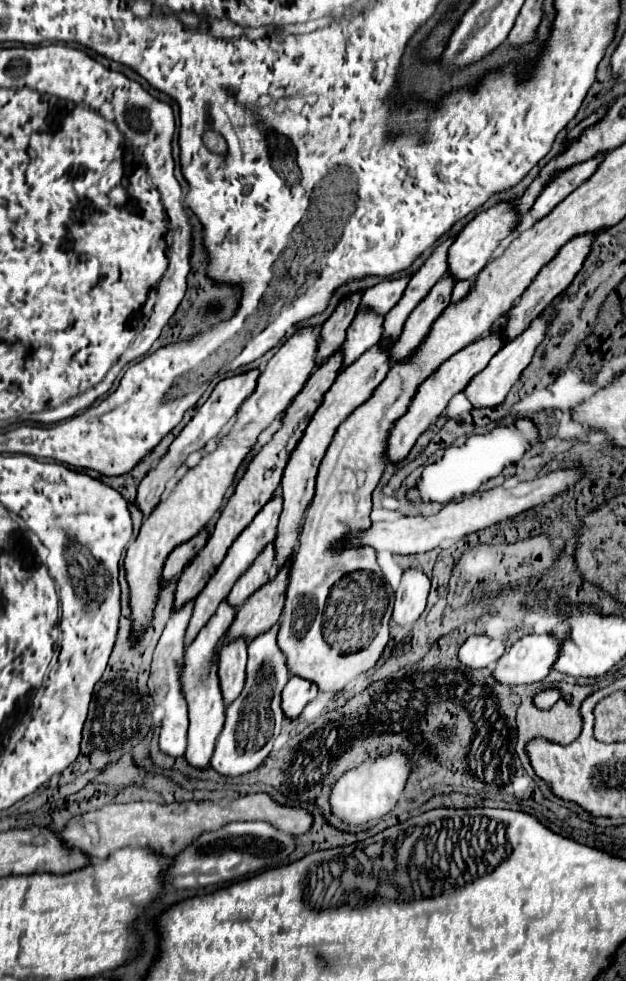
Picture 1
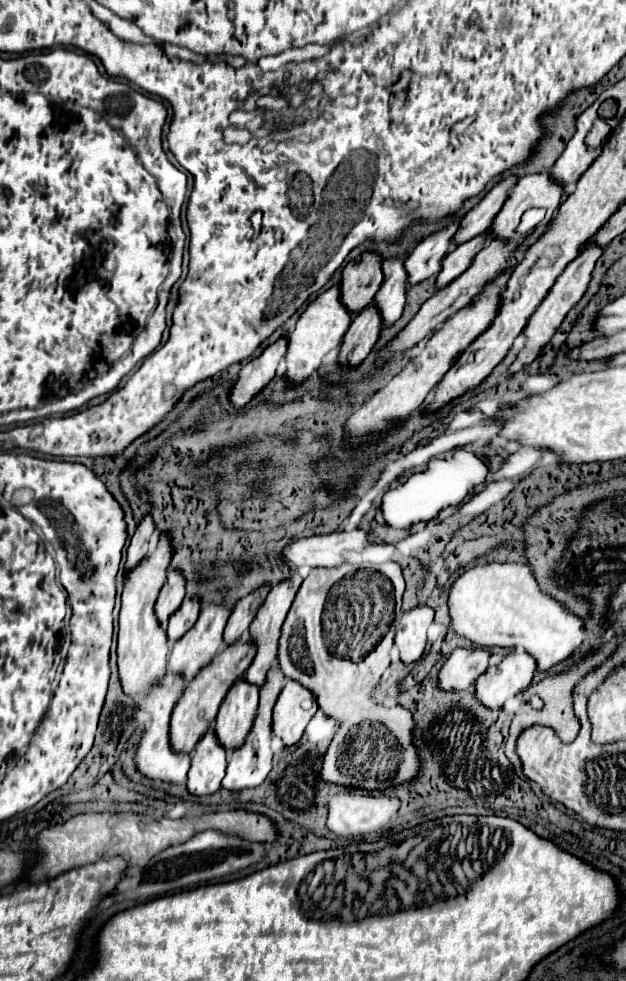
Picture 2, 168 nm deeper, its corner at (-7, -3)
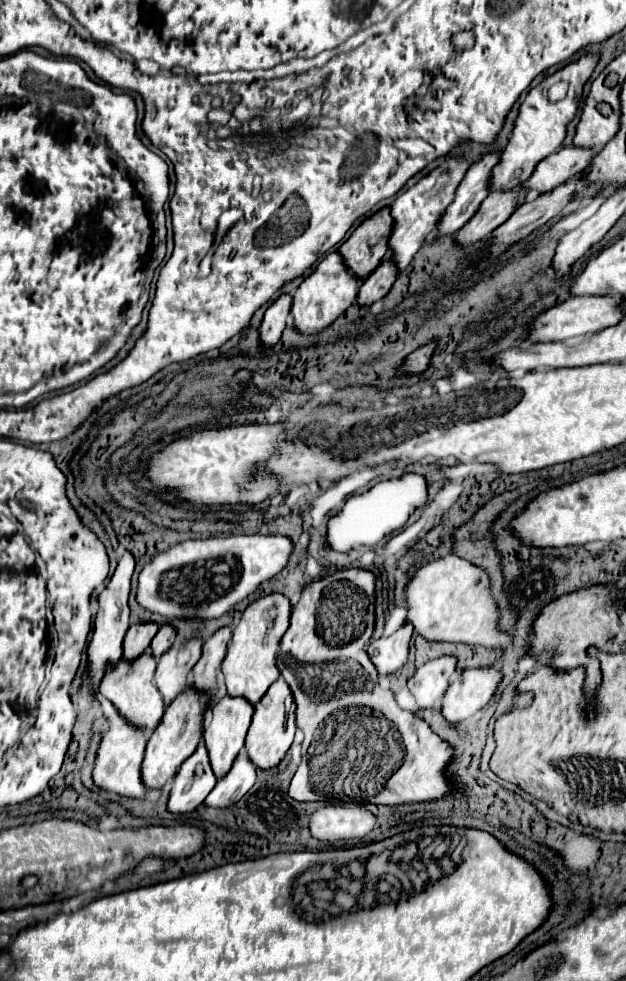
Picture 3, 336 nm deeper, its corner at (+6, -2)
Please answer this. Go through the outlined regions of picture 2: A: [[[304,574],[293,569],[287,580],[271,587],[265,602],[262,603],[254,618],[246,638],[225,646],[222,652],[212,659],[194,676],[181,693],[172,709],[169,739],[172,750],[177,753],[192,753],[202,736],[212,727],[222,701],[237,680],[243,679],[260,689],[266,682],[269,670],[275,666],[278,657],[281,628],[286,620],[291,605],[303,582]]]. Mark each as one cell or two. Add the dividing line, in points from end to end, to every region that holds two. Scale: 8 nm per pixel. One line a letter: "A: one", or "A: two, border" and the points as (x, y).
A: two, border (247, 636), (253, 643), (255, 652), (242, 673), (243, 678)

